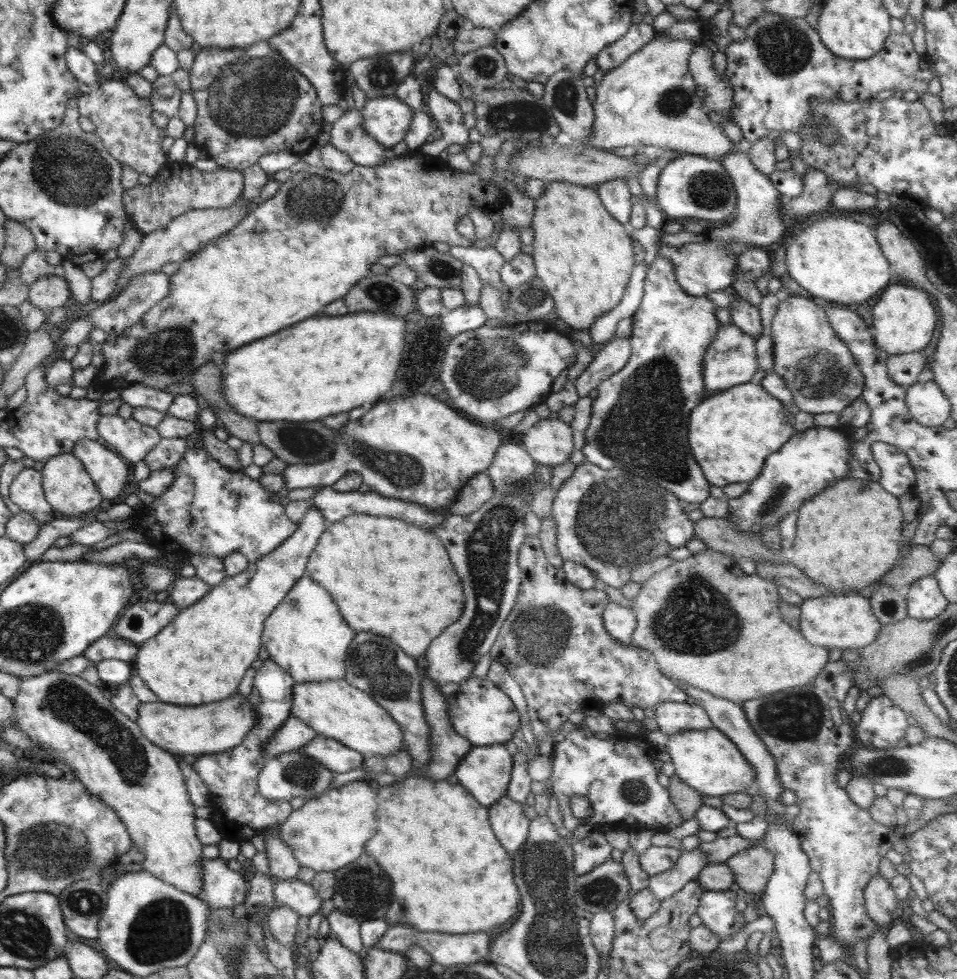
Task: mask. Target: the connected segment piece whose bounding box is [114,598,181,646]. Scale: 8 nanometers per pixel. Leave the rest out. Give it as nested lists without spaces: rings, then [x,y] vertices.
[[[143,598],[132,604],[121,618],[117,619],[114,630],[118,637],[140,646],[171,623],[180,610],[181,608],[172,602],[148,601]]]

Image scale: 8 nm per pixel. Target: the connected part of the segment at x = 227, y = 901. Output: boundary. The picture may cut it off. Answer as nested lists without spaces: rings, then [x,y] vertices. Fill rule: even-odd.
[[[219,856],[215,859],[203,858],[202,887],[199,898],[204,900],[210,909],[242,908],[249,890],[247,876],[234,871],[227,865],[227,861]]]

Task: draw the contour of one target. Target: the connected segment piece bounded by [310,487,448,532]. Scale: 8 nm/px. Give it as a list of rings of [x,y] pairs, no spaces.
[[[320,487],[320,490],[310,499],[310,504],[316,505],[322,511],[322,516],[326,517],[327,525],[341,521],[344,517],[352,515],[352,513],[368,513],[379,517],[402,519],[402,521],[412,523],[418,528],[429,532],[429,528],[432,525],[438,525],[438,523],[442,523],[448,517],[448,514],[434,514],[434,512],[430,512],[430,510],[426,510],[426,508],[414,504],[414,502],[404,502],[396,498],[388,498],[372,490],[366,493],[357,490],[338,492],[331,487]]]

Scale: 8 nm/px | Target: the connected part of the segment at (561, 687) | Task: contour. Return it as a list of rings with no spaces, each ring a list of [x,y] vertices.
[[[527,536],[518,552],[518,564],[522,577],[518,600],[503,622],[489,653],[508,669],[512,679],[520,685],[540,755],[552,756],[556,739],[550,736],[548,731],[559,730],[561,726],[568,725],[568,716],[572,712],[581,714],[586,708],[602,709],[608,702],[618,702],[629,709],[632,706],[655,709],[660,702],[686,702],[689,697],[686,691],[660,672],[650,651],[632,644],[624,645],[608,634],[604,628],[602,614],[609,597],[603,587],[581,589],[572,581],[568,581],[561,566],[552,566],[547,561],[541,541],[537,537]]]

